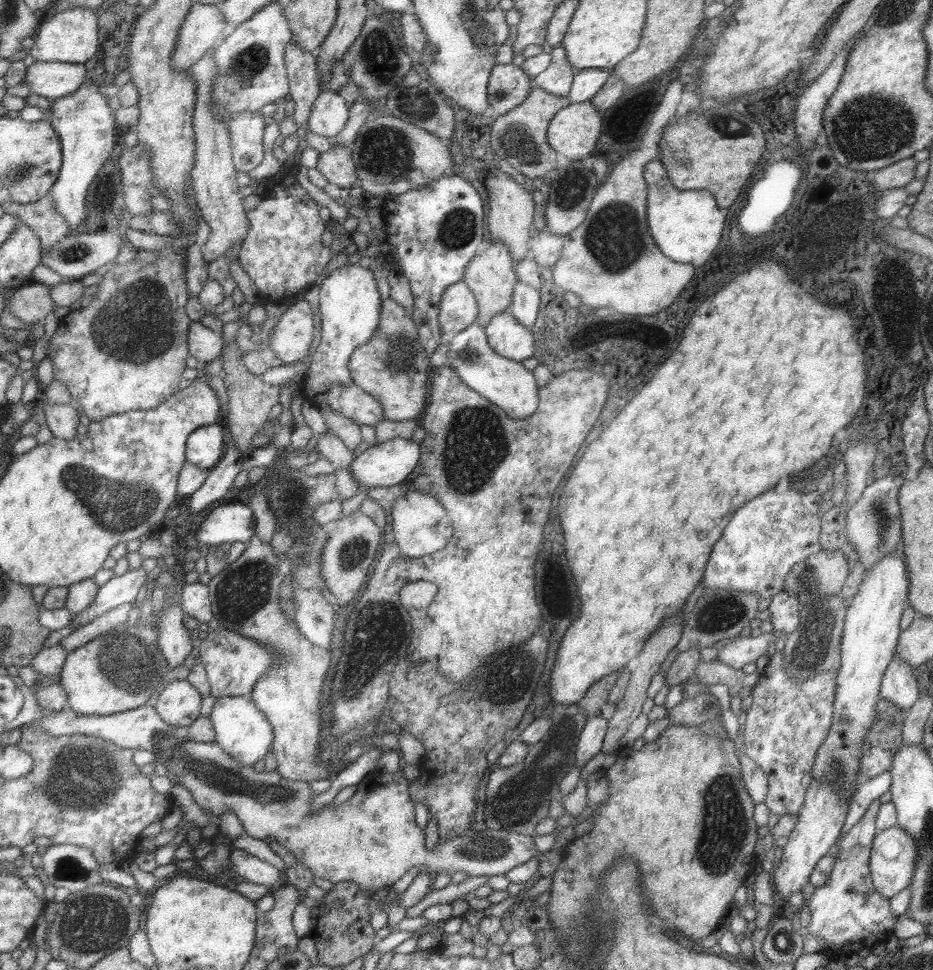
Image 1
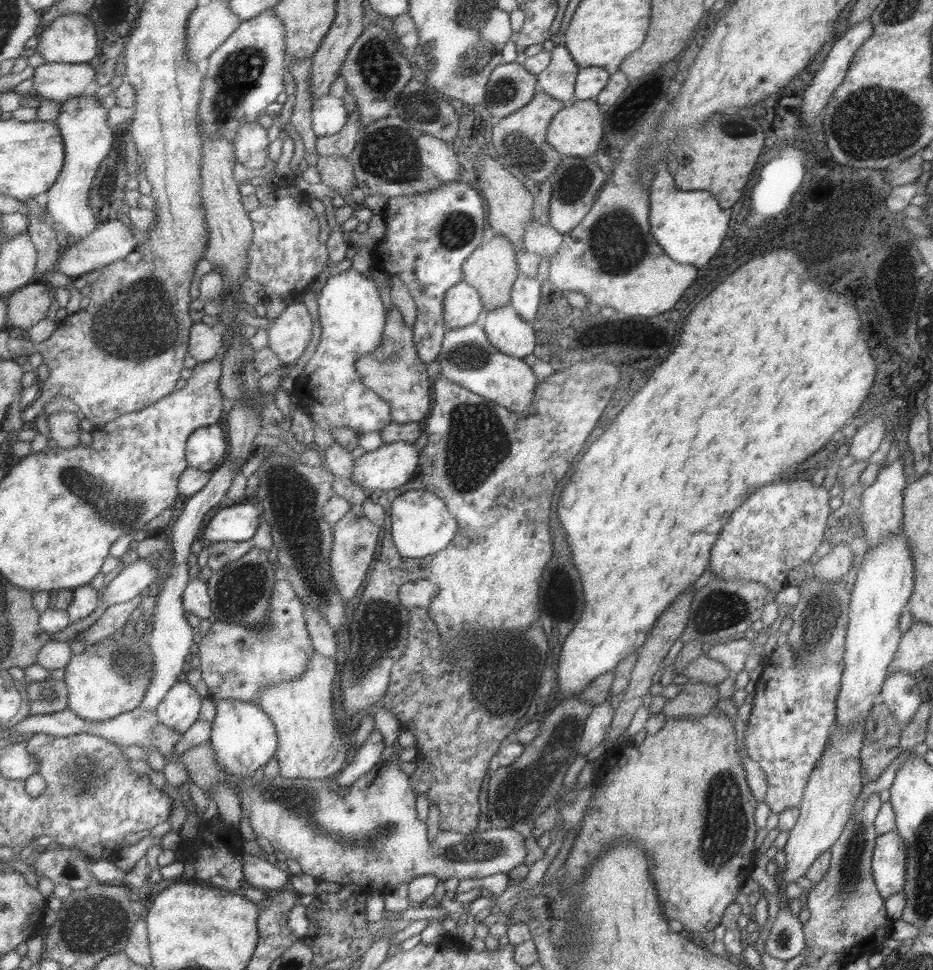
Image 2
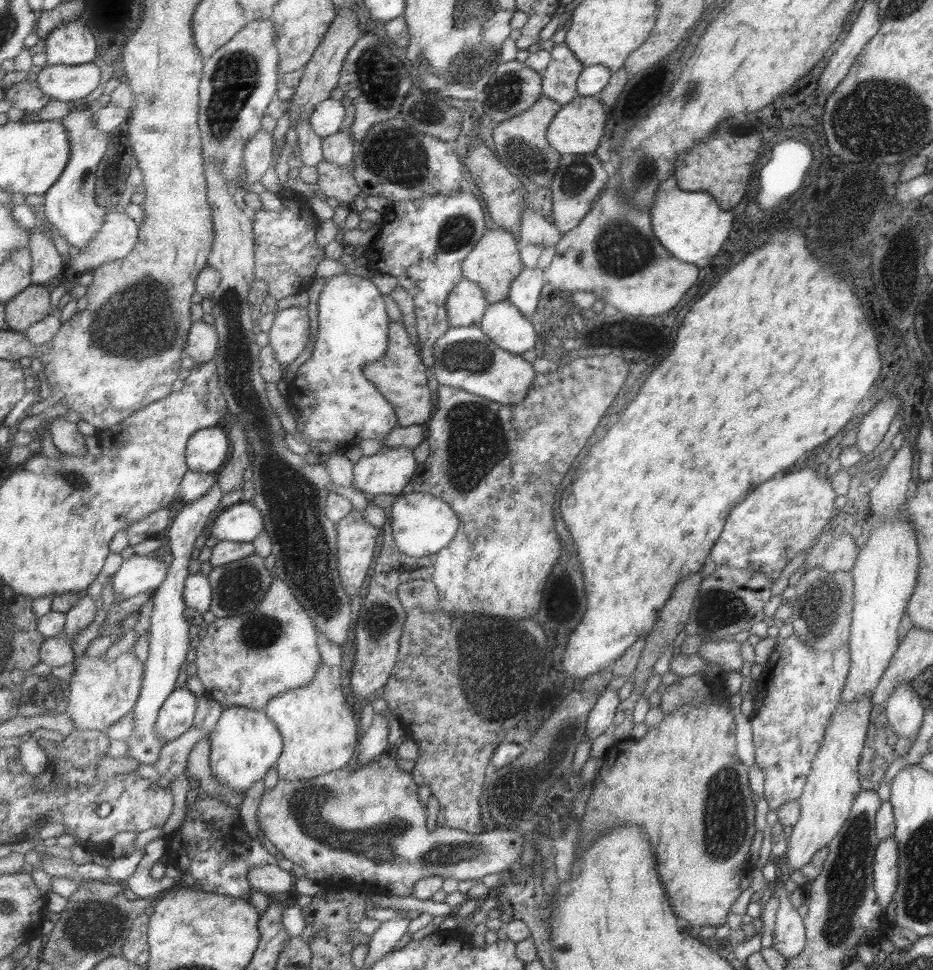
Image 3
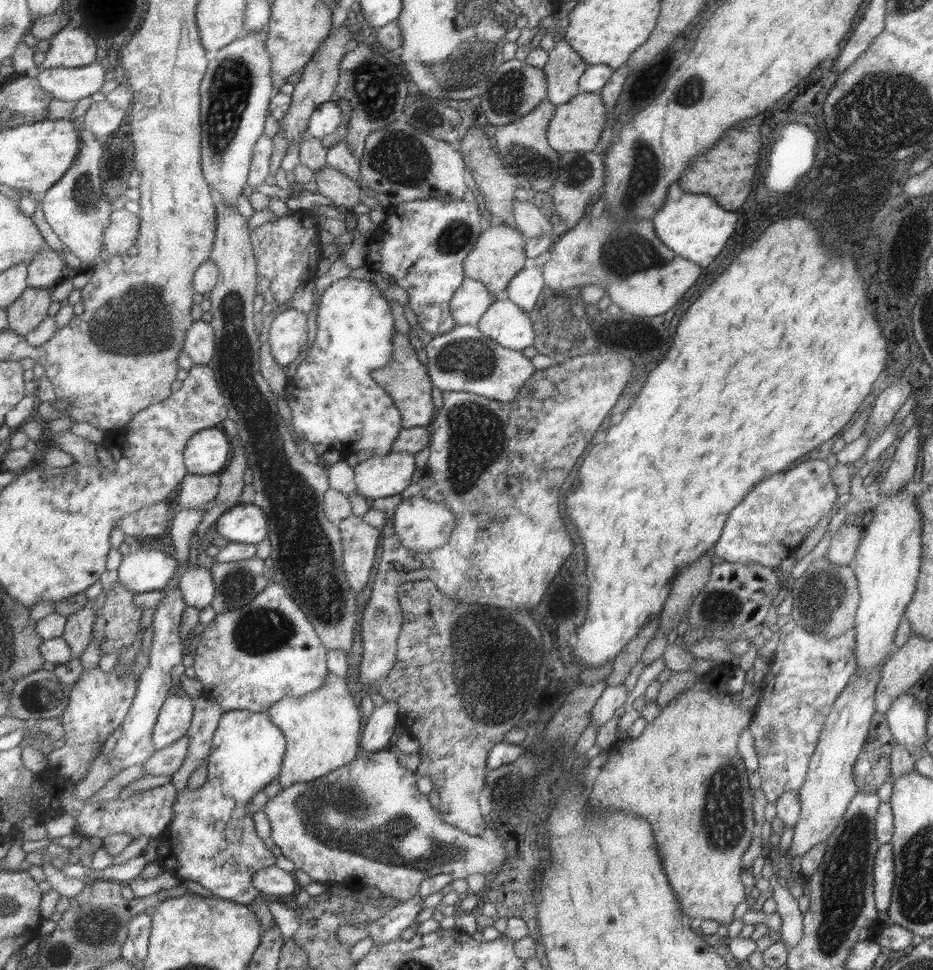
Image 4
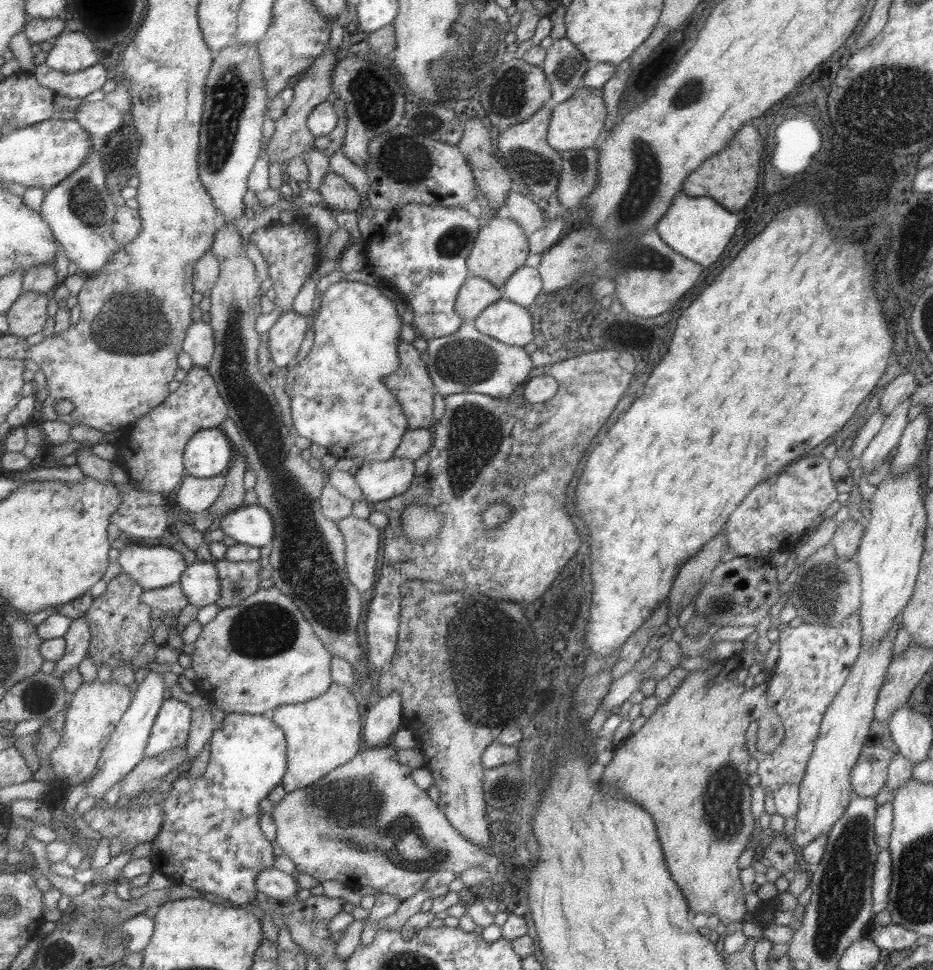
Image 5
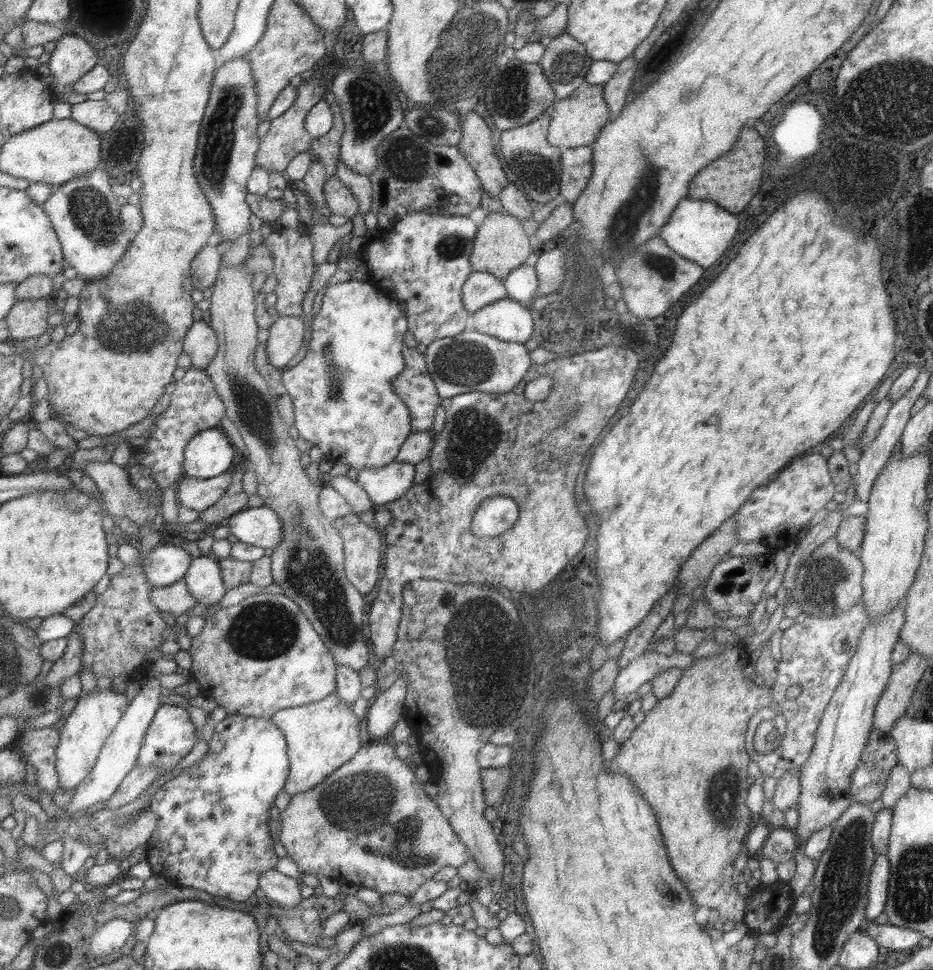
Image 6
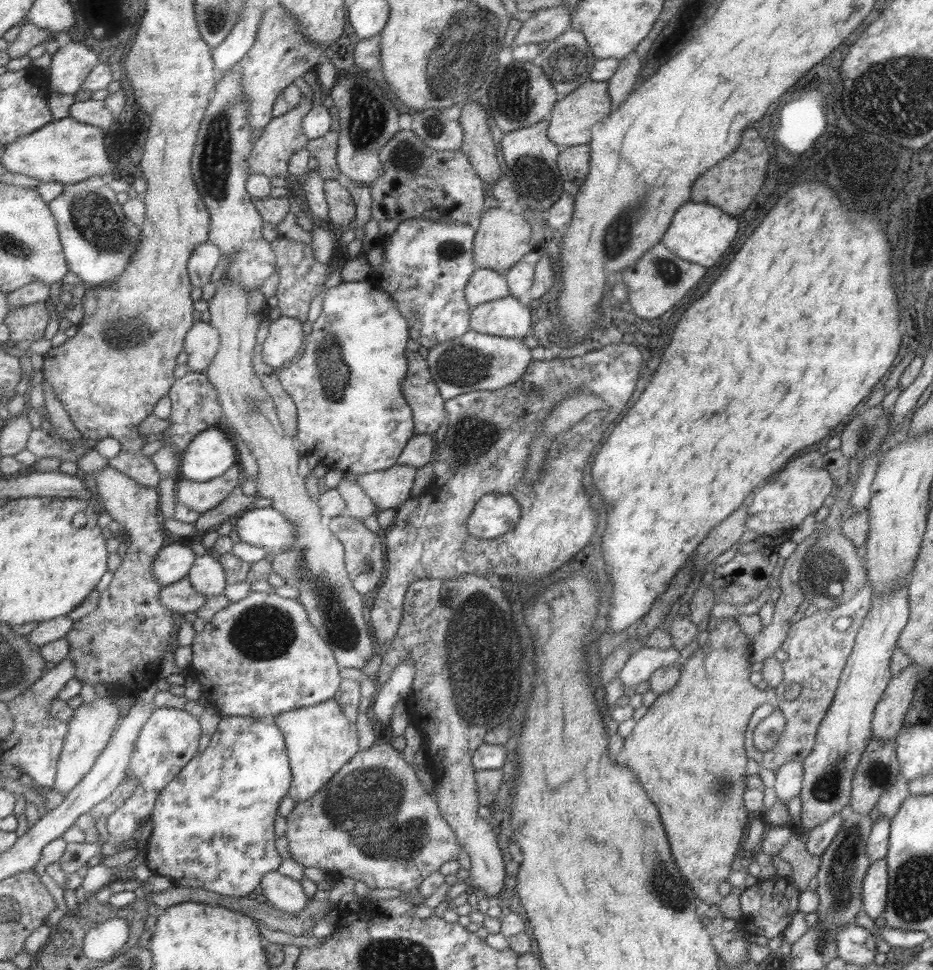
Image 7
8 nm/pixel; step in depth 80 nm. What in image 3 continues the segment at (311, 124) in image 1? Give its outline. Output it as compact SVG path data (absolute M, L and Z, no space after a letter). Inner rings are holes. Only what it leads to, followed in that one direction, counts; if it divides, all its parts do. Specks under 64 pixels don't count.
M327 98L317 103L308 116L312 131L319 137L331 137L340 130L344 119L344 106L340 100Z

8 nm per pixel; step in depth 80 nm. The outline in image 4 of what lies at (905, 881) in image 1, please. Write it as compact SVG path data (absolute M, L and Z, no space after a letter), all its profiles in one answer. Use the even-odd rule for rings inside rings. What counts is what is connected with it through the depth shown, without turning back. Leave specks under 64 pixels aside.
M889 843L880 844L875 853L872 879L875 909L885 912L889 907L894 881L893 851Z

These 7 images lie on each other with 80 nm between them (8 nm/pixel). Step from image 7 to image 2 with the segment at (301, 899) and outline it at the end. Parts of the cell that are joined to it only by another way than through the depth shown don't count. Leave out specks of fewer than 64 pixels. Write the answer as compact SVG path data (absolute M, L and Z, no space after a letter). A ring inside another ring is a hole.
M243 853L240 860L246 884L268 894L283 889L283 884L290 878L289 872L278 869L275 864L260 856Z

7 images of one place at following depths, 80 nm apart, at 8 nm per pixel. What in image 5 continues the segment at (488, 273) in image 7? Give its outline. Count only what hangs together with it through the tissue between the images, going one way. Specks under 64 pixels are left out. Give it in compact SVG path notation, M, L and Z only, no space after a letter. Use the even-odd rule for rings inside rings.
M468 276L457 292L455 314L463 322L472 322L479 317L481 311L502 297L502 290L495 289L486 279Z

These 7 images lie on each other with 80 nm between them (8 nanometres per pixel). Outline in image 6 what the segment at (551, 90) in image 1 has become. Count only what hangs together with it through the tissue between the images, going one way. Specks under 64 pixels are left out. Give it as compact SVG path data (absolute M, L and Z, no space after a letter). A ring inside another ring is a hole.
M567 33L552 38L538 65L553 89L554 100L567 98L583 84L585 73L593 61L585 47Z

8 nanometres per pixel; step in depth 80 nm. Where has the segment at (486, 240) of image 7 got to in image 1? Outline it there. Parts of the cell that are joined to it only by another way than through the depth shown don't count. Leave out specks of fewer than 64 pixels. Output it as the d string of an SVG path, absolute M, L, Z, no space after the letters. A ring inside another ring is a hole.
M486 242L467 263L462 282L475 296L478 309L476 324L484 328L493 316L510 307L513 287L517 283L515 263L507 247L500 242Z

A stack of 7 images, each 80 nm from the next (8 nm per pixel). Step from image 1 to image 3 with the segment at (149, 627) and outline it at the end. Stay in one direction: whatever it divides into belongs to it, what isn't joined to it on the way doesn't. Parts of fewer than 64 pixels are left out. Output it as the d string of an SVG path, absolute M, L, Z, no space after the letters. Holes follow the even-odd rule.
M132 651L121 653L114 661L106 661L104 654L100 657L78 656L70 680L70 703L66 710L72 716L76 729L95 729L105 733L111 725L133 711L141 692L144 669Z

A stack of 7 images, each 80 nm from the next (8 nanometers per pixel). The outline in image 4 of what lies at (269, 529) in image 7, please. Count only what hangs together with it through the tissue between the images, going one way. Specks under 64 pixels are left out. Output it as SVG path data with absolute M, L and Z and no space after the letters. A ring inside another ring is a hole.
M240 503L221 513L211 528L229 543L255 544L267 534L267 517L254 503Z

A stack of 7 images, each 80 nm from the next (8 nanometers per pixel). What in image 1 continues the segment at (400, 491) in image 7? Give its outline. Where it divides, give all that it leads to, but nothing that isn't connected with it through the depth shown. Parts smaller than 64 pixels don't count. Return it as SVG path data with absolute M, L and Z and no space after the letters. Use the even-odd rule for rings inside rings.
M406 438L375 443L351 461L349 472L361 488L393 486L417 466L420 446Z

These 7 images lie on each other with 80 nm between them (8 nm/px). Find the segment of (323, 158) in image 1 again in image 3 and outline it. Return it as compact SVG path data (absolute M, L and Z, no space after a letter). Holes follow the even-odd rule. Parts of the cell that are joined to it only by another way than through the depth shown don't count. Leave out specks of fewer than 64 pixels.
M323 159L315 167L318 174L316 187L323 197L335 198L339 205L351 206L353 198L360 192L352 175L352 166L339 166Z

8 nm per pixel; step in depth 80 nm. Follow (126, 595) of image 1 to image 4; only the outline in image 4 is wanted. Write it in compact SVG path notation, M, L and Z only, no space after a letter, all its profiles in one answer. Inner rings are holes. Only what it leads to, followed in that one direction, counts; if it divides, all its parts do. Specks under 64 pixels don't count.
M137 547L122 558L118 580L135 593L162 590L177 568L171 553Z

